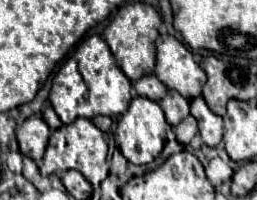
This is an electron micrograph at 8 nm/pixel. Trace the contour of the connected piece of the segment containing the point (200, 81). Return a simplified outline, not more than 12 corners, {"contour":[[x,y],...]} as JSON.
{"contour":[[170,34],[158,36],[156,78],[188,100],[206,72]]}

